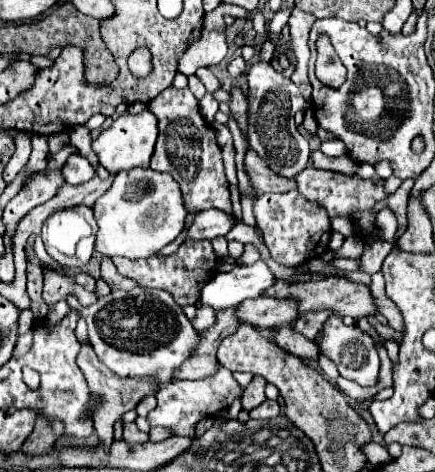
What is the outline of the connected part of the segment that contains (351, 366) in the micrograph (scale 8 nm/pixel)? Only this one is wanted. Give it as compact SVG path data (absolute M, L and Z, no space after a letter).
M331 316L323 326L321 326L321 338L313 340L319 346L319 352L327 358L331 358L337 364L337 372L347 378L357 382L359 386L375 386L377 374L379 374L379 356L377 348L371 340L369 334L361 332L357 324L347 326L339 316Z

